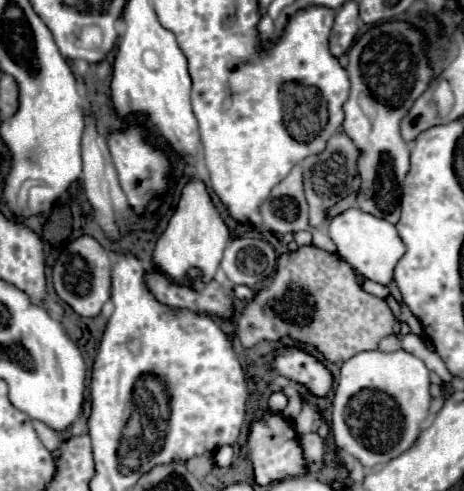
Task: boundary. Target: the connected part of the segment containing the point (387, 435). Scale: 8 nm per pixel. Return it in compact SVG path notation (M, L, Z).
M404 350L396 352L360 352L352 356L350 360L344 362L340 380L334 392L332 408L330 408L330 428L332 428L332 438L338 450L354 456L360 460L362 466L372 468L378 464L386 464L398 454L406 452L410 446L414 446L422 422L428 418L428 408L430 408L430 370L424 366L424 362Z

